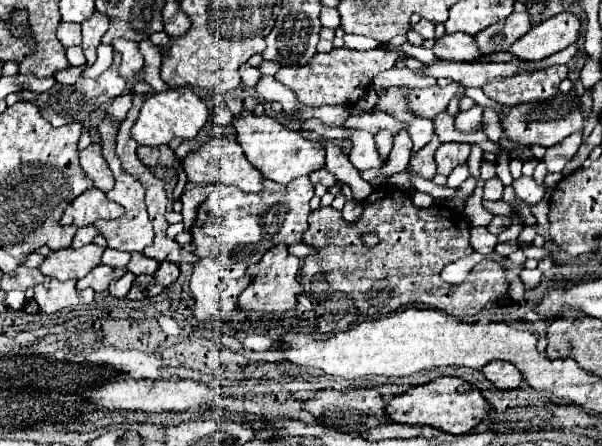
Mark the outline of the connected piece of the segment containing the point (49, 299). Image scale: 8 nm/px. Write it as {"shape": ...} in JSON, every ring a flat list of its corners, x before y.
{"shape":[[55,277,51,279,49,287,45,285,37,285,35,287,35,301,39,305,39,309,43,313,55,313,67,307,77,307,77,305,89,305,93,301,95,291,87,289,87,291,79,291,75,287,75,281,55,281]]}

